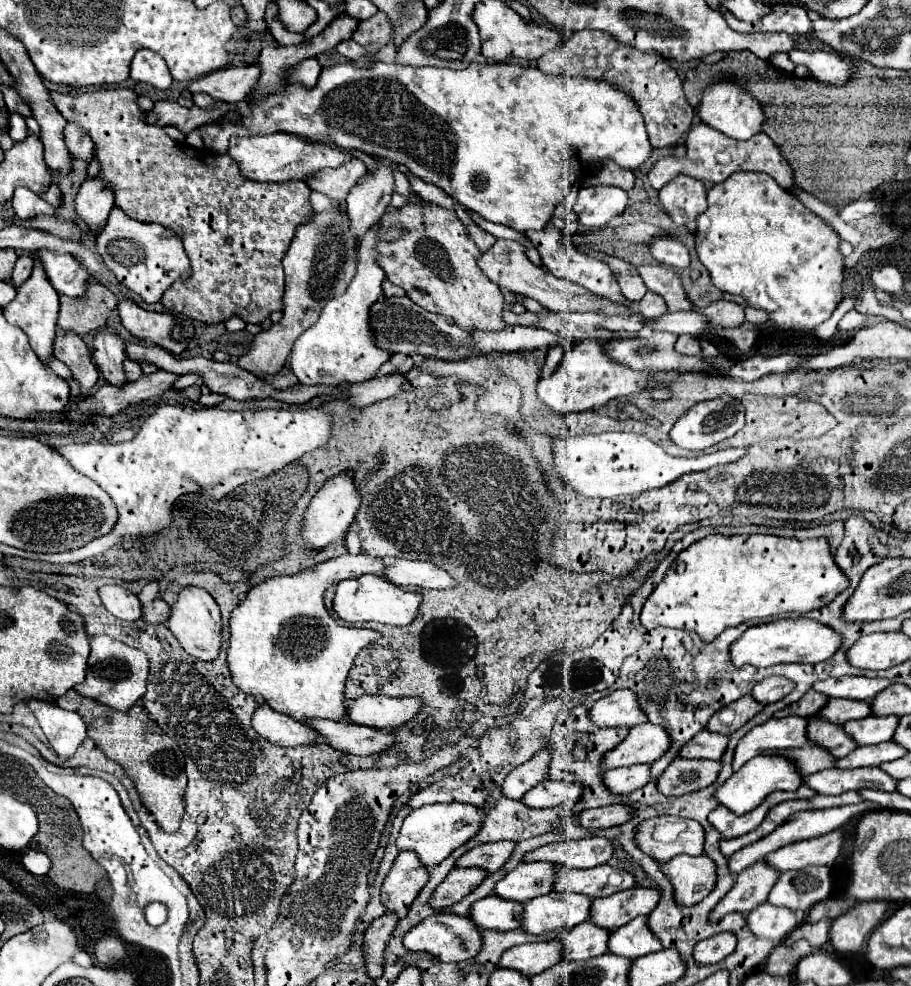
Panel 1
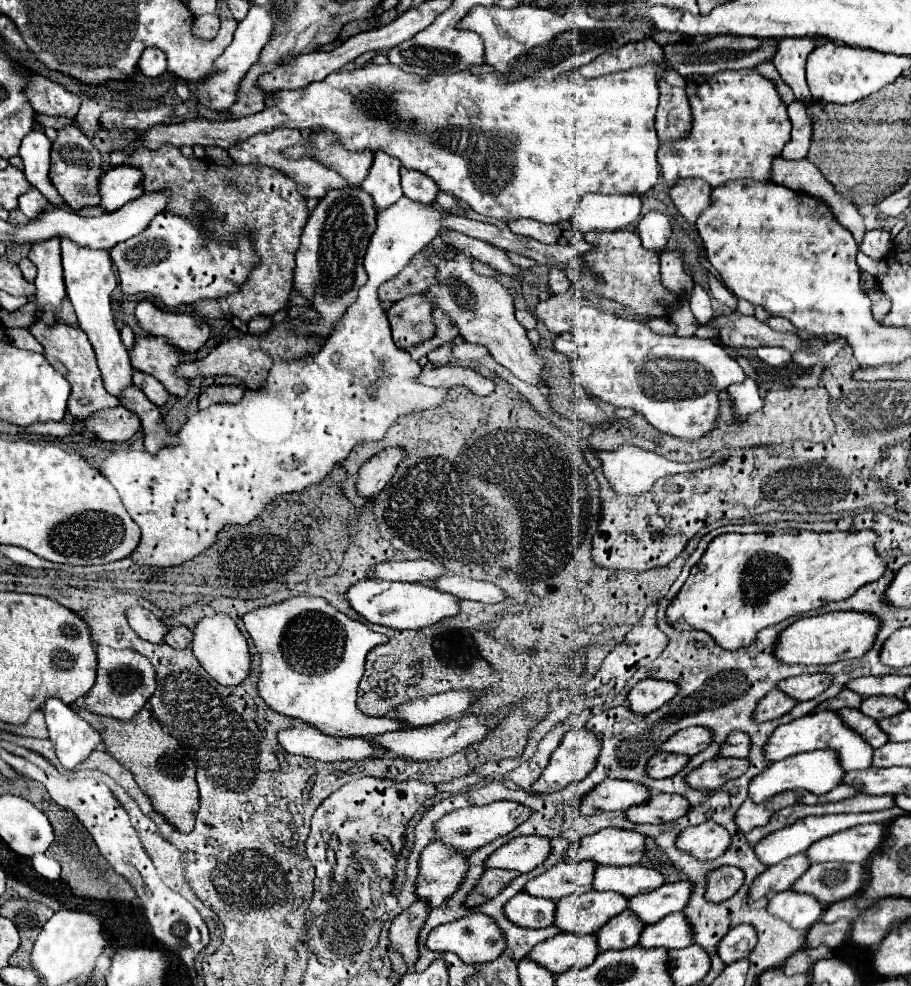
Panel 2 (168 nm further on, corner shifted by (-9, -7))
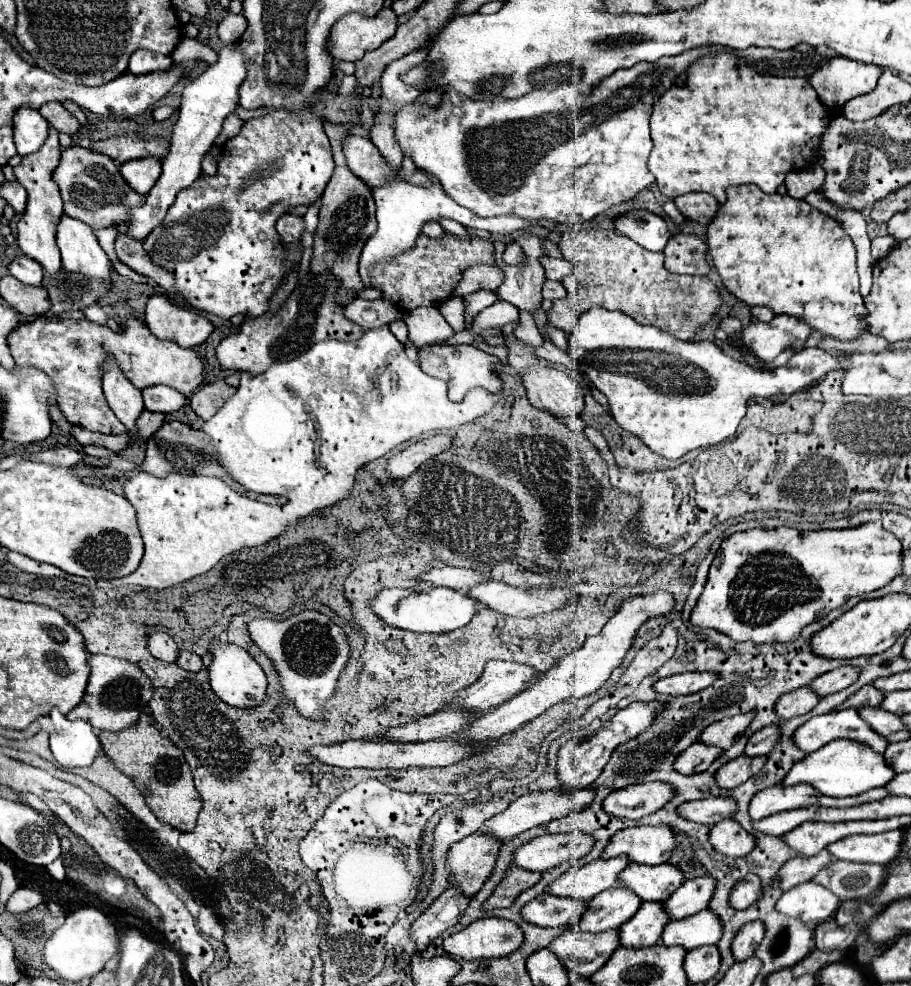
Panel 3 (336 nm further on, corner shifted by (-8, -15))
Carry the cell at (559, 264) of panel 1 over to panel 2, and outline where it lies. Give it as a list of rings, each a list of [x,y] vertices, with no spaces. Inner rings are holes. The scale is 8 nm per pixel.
[[[551,268],[551,270],[549,270],[549,288],[551,288],[553,294],[567,292],[567,290],[569,290],[567,272],[565,272],[565,270],[559,270],[559,268]]]

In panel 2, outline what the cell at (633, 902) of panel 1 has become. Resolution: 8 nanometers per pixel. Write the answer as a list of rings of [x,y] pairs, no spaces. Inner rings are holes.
[[[687,880],[675,884],[663,884],[657,890],[629,898],[627,910],[631,910],[643,924],[655,924],[667,914],[685,908],[691,894],[691,884]]]

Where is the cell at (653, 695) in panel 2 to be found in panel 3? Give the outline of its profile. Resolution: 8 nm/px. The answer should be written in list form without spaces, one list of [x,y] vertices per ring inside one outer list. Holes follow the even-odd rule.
[[[686,672],[686,674],[662,678],[654,684],[654,688],[658,694],[664,694],[664,696],[694,694],[694,692],[708,688],[716,678],[718,678],[718,674],[712,674],[712,672]]]

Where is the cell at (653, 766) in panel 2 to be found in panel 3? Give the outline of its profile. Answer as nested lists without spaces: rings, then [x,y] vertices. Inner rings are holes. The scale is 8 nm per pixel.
[[[702,742],[692,744],[690,748],[686,748],[678,760],[676,760],[676,770],[680,770],[682,774],[698,774],[704,772],[716,758],[722,756],[722,748],[716,746],[706,746]]]

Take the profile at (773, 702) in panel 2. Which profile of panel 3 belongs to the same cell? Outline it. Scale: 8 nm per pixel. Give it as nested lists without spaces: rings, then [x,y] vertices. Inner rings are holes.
[[[800,688],[800,690],[792,690],[784,696],[780,696],[780,700],[776,702],[776,714],[780,718],[794,718],[794,716],[802,716],[806,712],[810,712],[816,704],[820,702],[820,696],[812,690],[812,688]]]

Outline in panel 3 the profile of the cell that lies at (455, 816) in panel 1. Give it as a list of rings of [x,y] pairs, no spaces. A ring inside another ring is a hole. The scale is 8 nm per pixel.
[[[582,788],[582,790],[574,790],[568,792],[568,790],[540,790],[540,792],[530,792],[526,796],[520,796],[516,802],[512,802],[502,814],[494,816],[492,820],[488,820],[488,824],[484,824],[484,832],[498,838],[498,840],[512,840],[516,838],[518,834],[530,830],[530,828],[536,828],[536,826],[542,826],[542,824],[548,824],[550,820],[556,820],[556,818],[564,818],[566,814],[570,812],[578,812],[582,808],[586,808],[588,804],[592,804],[596,792],[592,788]]]

